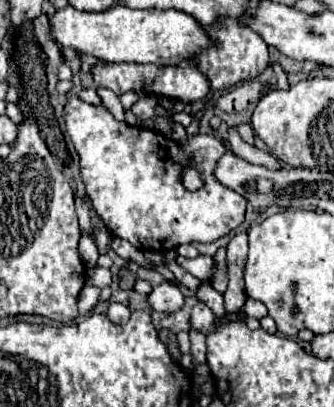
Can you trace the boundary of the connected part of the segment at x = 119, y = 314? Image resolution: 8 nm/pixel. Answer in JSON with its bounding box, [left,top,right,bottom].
[106,302,130,324]

